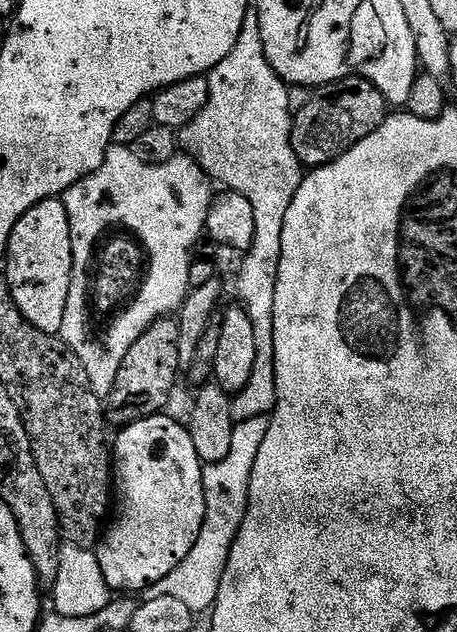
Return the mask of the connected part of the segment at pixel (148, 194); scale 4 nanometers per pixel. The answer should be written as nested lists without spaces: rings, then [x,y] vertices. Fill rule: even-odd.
[[[248,18],[244,21],[240,34],[236,38],[236,46],[232,46],[232,50],[228,54],[228,58],[224,58],[224,62],[220,62],[210,73],[208,73],[207,84],[208,98],[206,105],[200,110],[200,114],[196,114],[196,118],[192,118],[192,122],[188,122],[180,129],[176,136],[181,151],[183,148],[183,150],[191,157],[176,154],[172,159],[163,162],[163,164],[145,164],[140,158],[136,158],[136,154],[132,154],[132,150],[129,146],[125,144],[114,144],[106,151],[106,157],[96,171],[92,174],[88,174],[80,182],[76,182],[67,192],[62,193],[60,197],[63,206],[68,210],[68,222],[70,223],[70,233],[72,234],[72,258],[74,259],[72,262],[72,286],[68,290],[68,306],[64,306],[64,326],[60,333],[60,339],[66,343],[67,348],[73,352],[76,358],[80,358],[80,362],[84,366],[84,370],[90,379],[90,387],[99,398],[109,397],[112,386],[116,382],[116,374],[120,374],[120,362],[124,362],[124,354],[128,354],[128,350],[132,350],[132,346],[136,342],[138,333],[143,332],[143,330],[152,323],[155,317],[166,318],[171,314],[177,313],[179,309],[181,309],[183,300],[186,299],[187,292],[191,289],[191,284],[189,282],[189,266],[192,261],[192,254],[190,254],[190,251],[193,250],[194,243],[196,243],[198,239],[203,239],[206,219],[208,218],[209,204],[212,197],[210,180],[206,177],[206,172],[212,179],[219,180],[219,182],[222,183],[222,186],[233,190],[236,194],[243,195],[244,198],[252,204],[252,210],[255,211],[255,236],[250,248],[247,249],[241,257],[243,258],[242,273],[238,276],[238,296],[242,299],[239,300],[241,307],[246,309],[248,318],[252,318],[252,330],[256,330],[256,366],[252,370],[252,378],[248,382],[248,386],[244,386],[244,390],[237,393],[230,401],[230,408],[234,411],[234,419],[235,421],[238,421],[238,423],[233,430],[232,446],[228,452],[228,456],[218,463],[208,464],[203,467],[202,485],[204,486],[206,513],[204,514],[204,526],[200,530],[200,538],[196,538],[196,546],[192,546],[192,550],[188,550],[188,558],[184,558],[184,562],[180,562],[180,566],[176,566],[176,570],[172,570],[172,574],[168,574],[168,578],[156,582],[148,589],[149,598],[160,598],[161,596],[180,598],[180,602],[184,602],[184,606],[188,606],[195,614],[202,614],[202,611],[204,611],[205,608],[206,611],[213,609],[216,598],[218,597],[220,578],[224,578],[224,566],[228,566],[228,554],[232,554],[232,546],[236,542],[236,534],[244,522],[244,514],[246,513],[246,507],[248,506],[248,494],[250,493],[252,466],[256,464],[256,457],[260,452],[261,443],[264,440],[264,435],[268,432],[270,415],[273,413],[276,402],[278,401],[276,398],[276,366],[274,365],[272,306],[276,306],[276,278],[278,277],[278,263],[280,262],[280,242],[282,241],[282,235],[284,234],[284,214],[288,214],[288,206],[292,202],[296,190],[301,186],[304,175],[304,167],[293,152],[292,142],[290,141],[290,127],[292,114],[301,110],[311,96],[311,91],[305,85],[288,86],[286,81],[280,79],[279,76],[274,73],[272,66],[268,62],[268,58],[264,54],[264,46],[262,45],[262,39],[260,38],[258,22],[257,19],[254,18]]]

